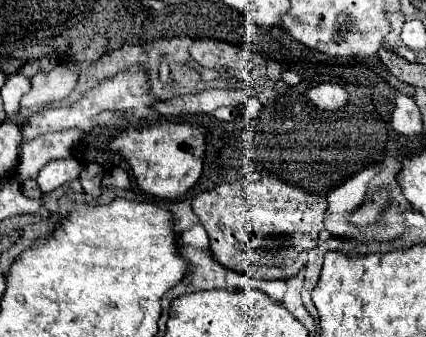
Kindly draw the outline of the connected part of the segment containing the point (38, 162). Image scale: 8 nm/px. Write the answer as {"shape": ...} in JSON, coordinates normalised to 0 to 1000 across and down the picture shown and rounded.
{"shape":[[[171,380],[171,386],[148,386],[148,392],[115,392],[82,409],[77,421],[54,427],[45,528],[82,534],[110,481],[134,475],[134,469],[162,469],[185,409],[190,409],[190,392]]]}

